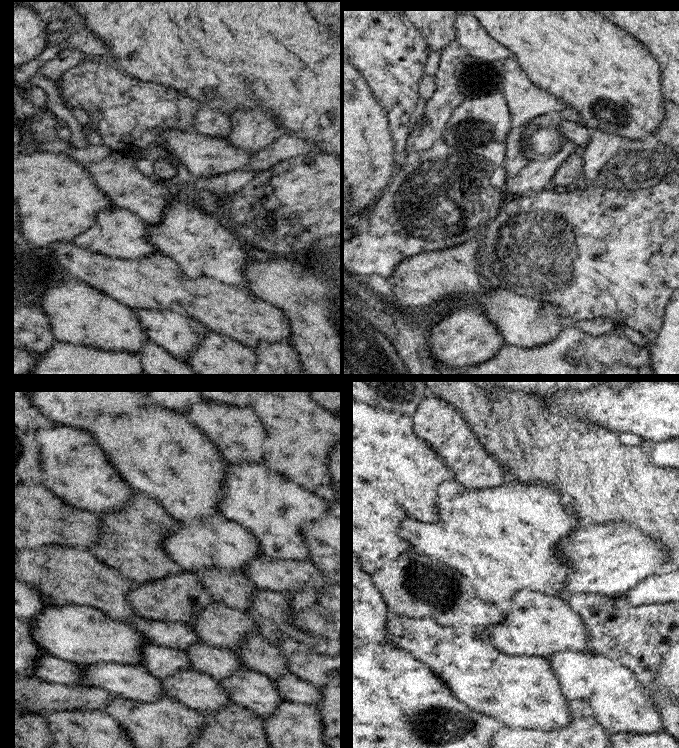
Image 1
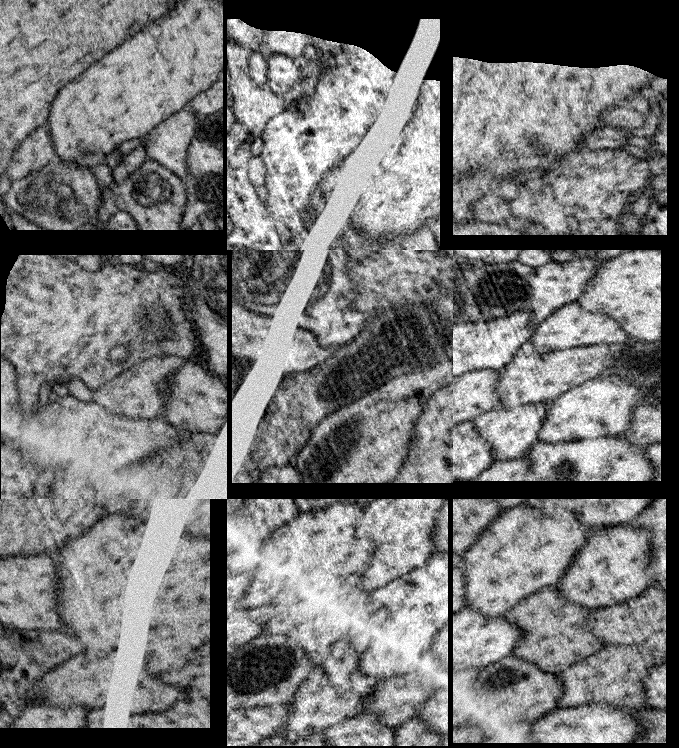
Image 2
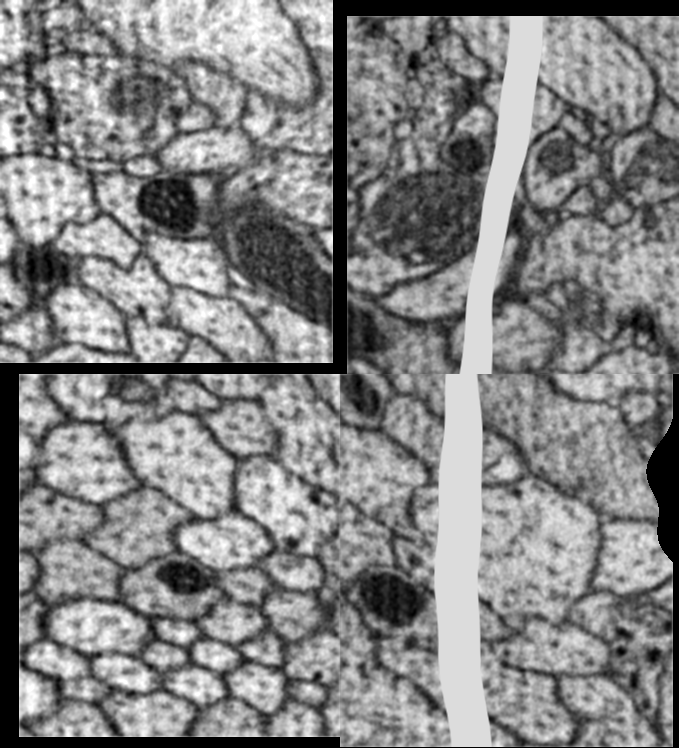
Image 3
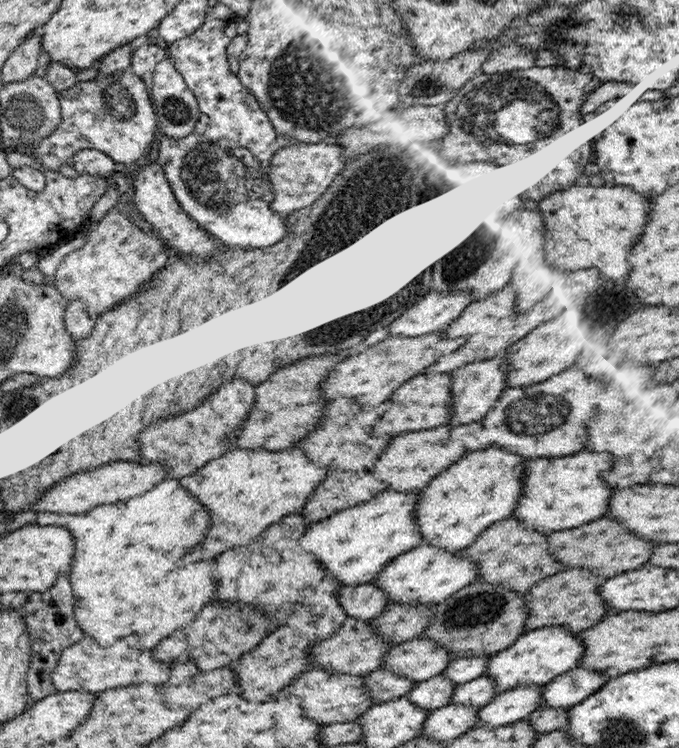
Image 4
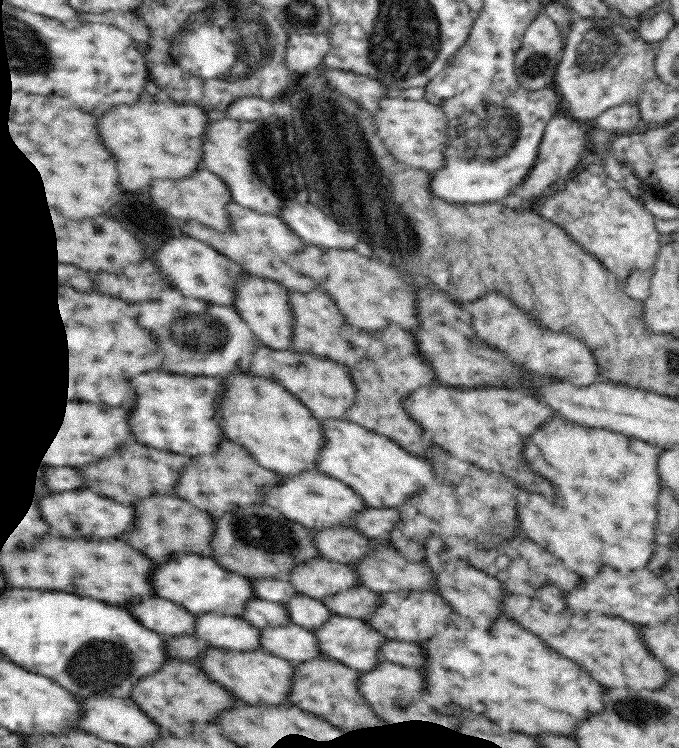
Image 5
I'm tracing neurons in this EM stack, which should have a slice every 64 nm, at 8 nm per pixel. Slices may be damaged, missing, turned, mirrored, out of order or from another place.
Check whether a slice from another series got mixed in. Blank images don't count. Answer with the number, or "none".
none

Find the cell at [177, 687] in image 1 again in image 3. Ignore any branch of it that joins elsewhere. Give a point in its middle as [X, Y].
[204, 687]

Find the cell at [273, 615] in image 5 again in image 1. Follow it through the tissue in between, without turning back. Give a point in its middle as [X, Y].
[161, 662]

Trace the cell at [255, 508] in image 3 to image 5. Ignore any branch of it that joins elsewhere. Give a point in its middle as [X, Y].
[381, 474]

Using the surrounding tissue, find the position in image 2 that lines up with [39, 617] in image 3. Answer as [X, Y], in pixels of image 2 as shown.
[626, 727]

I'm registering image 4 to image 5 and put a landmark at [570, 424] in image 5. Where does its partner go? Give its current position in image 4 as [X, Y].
[153, 496]

